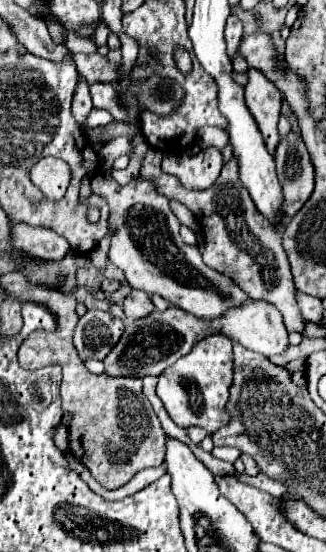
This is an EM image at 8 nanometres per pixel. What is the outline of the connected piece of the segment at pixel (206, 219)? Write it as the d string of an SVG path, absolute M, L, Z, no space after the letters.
M149 148L141 162L141 178L153 180L161 194L185 204L201 220L203 246L205 246L203 262L209 268L229 276L253 300L265 300L273 304L283 314L287 330L303 334L307 322L301 316L301 310L295 298L295 284L287 262L287 254L281 246L281 234L257 212L249 192L245 192L245 186L239 180L237 158L233 156L229 162L223 164L217 184L213 184L213 188L207 188L205 192L193 192L183 188L177 176L165 174L161 170L161 158L163 158L163 152L157 152L157 148Z

